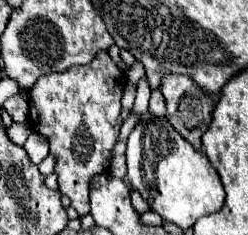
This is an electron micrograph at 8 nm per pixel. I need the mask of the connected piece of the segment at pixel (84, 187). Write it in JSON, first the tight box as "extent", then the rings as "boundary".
{"extent":[29,51,125,215],"boundary":[[[99,51],[87,65],[73,65],[63,73],[49,73],[29,91],[29,127],[49,139],[51,155],[57,159],[59,191],[71,199],[79,215],[89,213],[91,177],[109,171],[111,151],[121,127],[121,95],[125,75],[107,51]]]}

